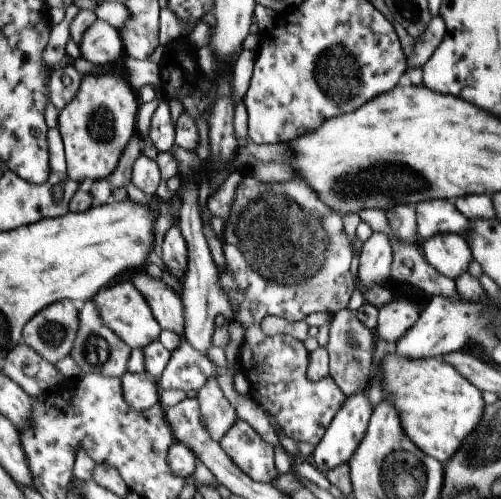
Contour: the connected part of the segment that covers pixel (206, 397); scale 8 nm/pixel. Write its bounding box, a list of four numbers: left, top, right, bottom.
[194,368,237,442]

